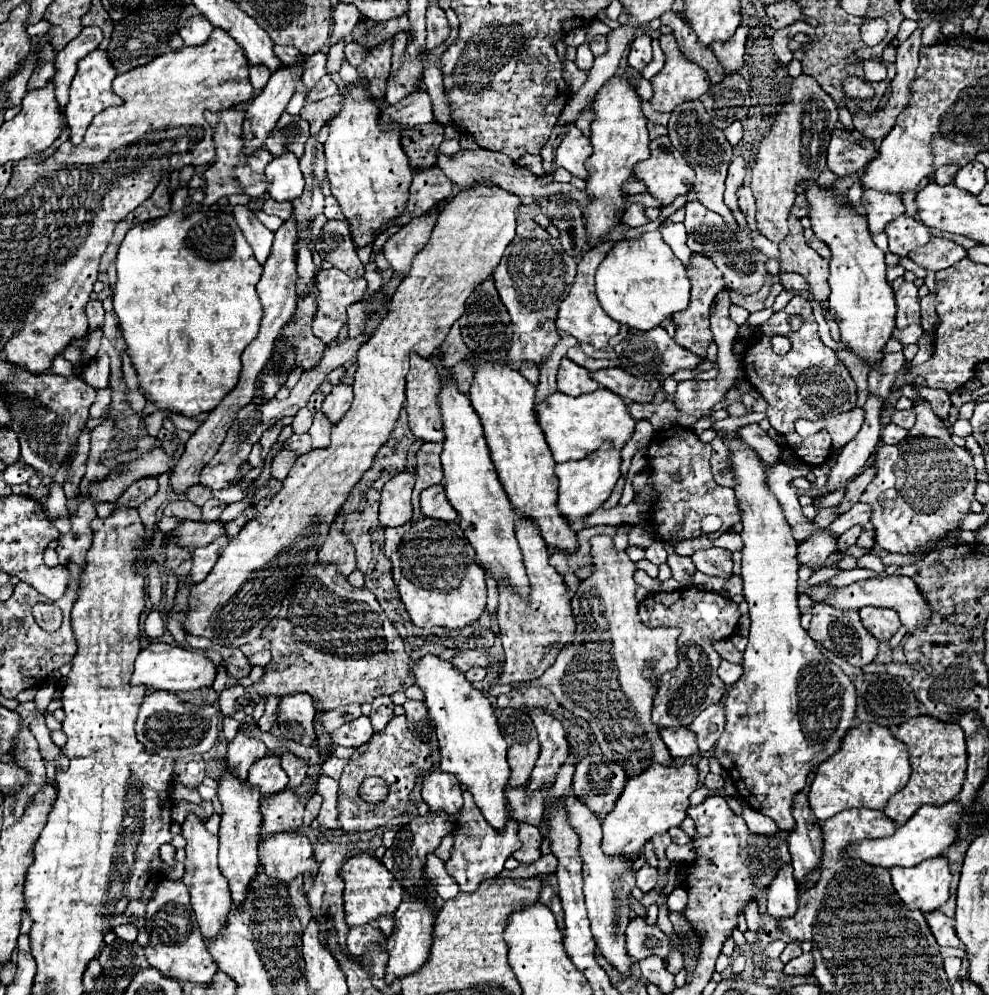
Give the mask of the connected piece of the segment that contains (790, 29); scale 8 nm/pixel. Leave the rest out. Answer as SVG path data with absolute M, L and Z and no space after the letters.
M803 20L795 22L795 24L787 26L787 28L777 30L777 32L773 34L773 38L771 38L771 46L773 46L775 56L777 56L783 64L789 64L789 62L791 62L791 58L793 58L791 50L787 48L789 38L793 38L793 36L795 36L795 34L799 34L799 32L809 32L809 30L811 30L811 26L809 26L809 24L805 24Z

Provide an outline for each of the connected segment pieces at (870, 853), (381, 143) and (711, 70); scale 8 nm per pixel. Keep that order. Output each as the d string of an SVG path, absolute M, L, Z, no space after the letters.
M947 802L943 806L923 806L907 824L899 826L893 836L889 838L877 838L877 840L861 840L855 844L849 844L843 850L843 856L857 858L865 864L871 866L881 866L881 868L893 868L893 866L903 866L911 868L917 866L919 862L927 858L937 858L947 852L947 848L957 840L957 830L955 824L961 820L961 808L957 802Z
M365 84L343 90L345 104L341 114L329 120L329 138L325 144L327 176L331 194L337 198L343 216L349 222L355 248L375 242L375 236L393 218L405 212L411 186L411 166L401 148L399 130L383 132L379 128L379 106L371 100Z
M665 12L661 16L661 24L673 28L673 36L677 40L677 46L689 62L695 62L697 66L701 66L709 74L713 84L723 82L723 78L727 76L725 68L721 66L721 62L717 60L717 56L711 52L709 46L699 44L695 32L689 28L689 24L685 20L677 18L675 12Z

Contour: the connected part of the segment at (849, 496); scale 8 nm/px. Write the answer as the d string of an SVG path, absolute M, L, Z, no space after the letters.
M871 466L871 468L867 468L863 474L859 474L857 478L853 478L849 484L847 484L847 490L845 490L845 498L839 502L839 506L837 506L837 514L843 514L843 512L847 512L853 504L857 504L859 502L859 496L865 492L865 488L867 488L867 484L873 480L873 476L875 476L875 468Z

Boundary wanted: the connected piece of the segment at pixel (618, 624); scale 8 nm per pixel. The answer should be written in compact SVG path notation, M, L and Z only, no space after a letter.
M599 534L591 538L591 556L593 556L593 574L585 580L581 580L575 596L573 596L573 612L577 620L575 630L575 644L567 648L567 652L561 652L557 656L557 662L537 680L531 682L531 686L549 688L553 696L561 702L563 708L573 712L575 716L587 720L591 736L599 744L601 752L605 756L611 756L617 764L623 764L627 776L637 776L643 772L649 764L669 764L671 756L667 752L667 746L663 744L659 736L659 726L651 720L651 708L653 708L653 696L655 686L643 678L643 668L647 660L655 660L655 674L661 676L677 666L677 638L681 636L679 628L649 628L639 618L639 602L635 600L637 582L633 580L637 566L629 560L625 552L615 550L613 538Z

